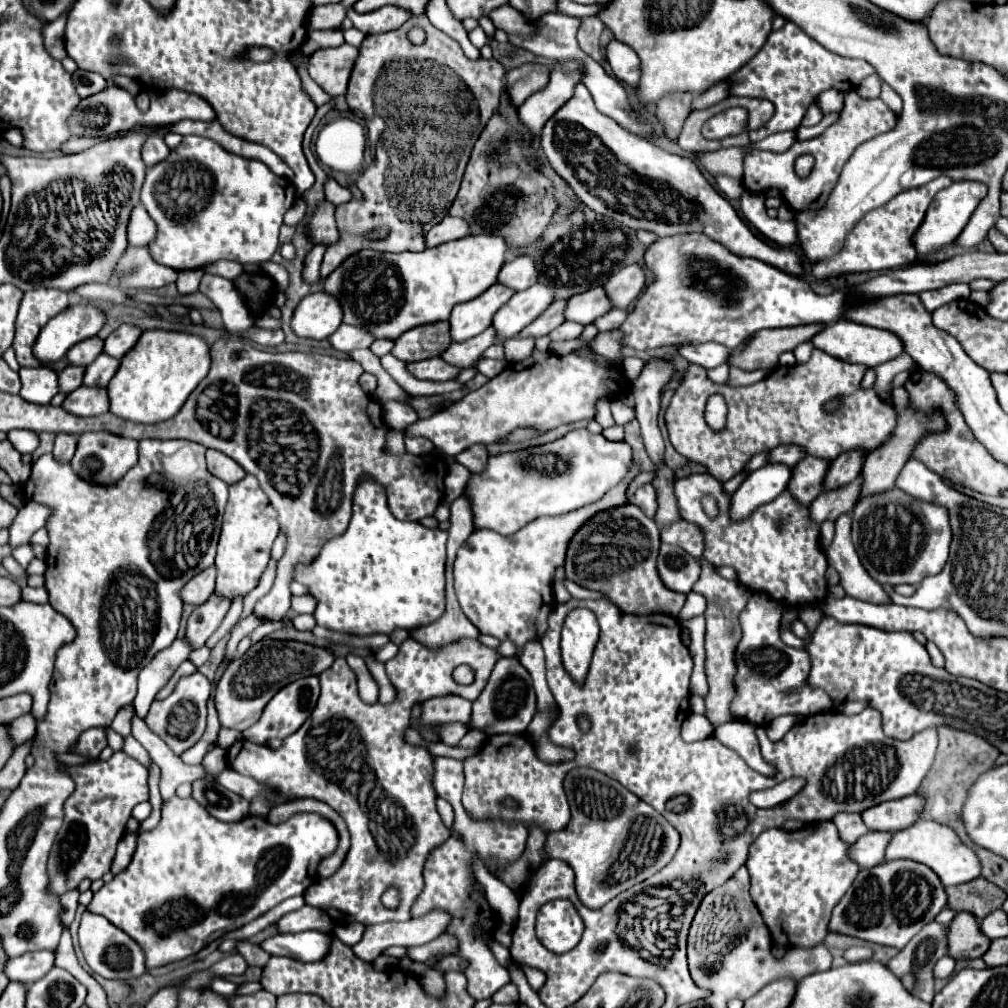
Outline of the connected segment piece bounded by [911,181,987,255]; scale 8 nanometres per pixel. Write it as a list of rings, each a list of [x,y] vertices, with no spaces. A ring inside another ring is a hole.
[[[965,181],[965,183],[953,183],[951,187],[939,191],[933,199],[933,203],[927,209],[927,215],[921,223],[921,227],[913,233],[911,241],[913,247],[917,251],[917,255],[933,255],[937,251],[941,251],[945,245],[953,243],[959,233],[963,231],[963,227],[967,225],[971,213],[975,211],[975,207],[979,205],[979,201],[987,195],[987,185],[979,183],[979,181]]]

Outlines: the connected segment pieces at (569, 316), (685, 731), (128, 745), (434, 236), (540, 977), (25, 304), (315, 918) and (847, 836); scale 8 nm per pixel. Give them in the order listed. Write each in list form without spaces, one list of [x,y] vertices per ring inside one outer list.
[[[591,287],[585,293],[573,295],[565,305],[565,319],[581,325],[589,325],[611,309],[611,303],[601,287]]]
[[[691,713],[691,715],[683,721],[683,727],[681,727],[681,737],[683,737],[683,741],[693,743],[693,741],[701,741],[701,739],[705,739],[705,737],[709,737],[709,735],[711,735],[711,725],[709,725],[709,719],[707,719],[707,717]]]
[[[131,735],[129,737],[125,737],[125,745],[123,745],[123,749],[125,749],[125,753],[127,755],[131,755],[133,759],[137,759],[139,763],[143,763],[145,767],[149,767],[149,763],[151,763],[151,759],[149,759],[149,753],[141,747],[141,743],[139,741],[135,741]]]
[[[447,217],[441,223],[437,223],[427,235],[425,235],[425,245],[427,247],[437,247],[445,241],[455,241],[467,235],[469,225],[463,219],[457,217]]]
[[[518,964],[519,967],[523,970],[528,983],[531,985],[532,989],[536,992],[543,986],[546,980],[546,976],[540,970],[531,968],[522,964]]]
[[[33,289],[25,291],[19,315],[17,315],[17,331],[13,339],[13,349],[19,359],[19,365],[25,367],[41,367],[41,363],[33,357],[31,345],[35,343],[41,327],[61,313],[69,305],[69,295],[57,289]]]
[[[303,905],[299,911],[287,913],[285,917],[281,917],[277,921],[277,927],[281,933],[301,933],[301,931],[321,931],[321,933],[329,933],[331,927],[331,919],[325,911],[317,909],[317,907],[309,907]]]
[[[841,813],[841,815],[835,815],[833,817],[833,823],[837,825],[837,829],[839,829],[839,837],[845,841],[845,843],[855,843],[861,835],[865,835],[869,829],[865,827],[865,823],[863,823],[863,819],[861,819],[861,815],[845,815],[845,813]]]

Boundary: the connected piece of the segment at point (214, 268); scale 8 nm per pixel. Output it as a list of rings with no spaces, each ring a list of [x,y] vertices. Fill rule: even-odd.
[[[217,261],[217,263],[209,263],[203,267],[205,273],[213,273],[213,275],[221,275],[229,281],[233,281],[239,273],[243,273],[243,267],[239,263],[229,263],[229,261]]]

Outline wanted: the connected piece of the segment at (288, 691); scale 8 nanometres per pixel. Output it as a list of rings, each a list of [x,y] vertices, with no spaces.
[[[311,675],[311,677],[305,677],[305,679],[297,679],[289,685],[285,685],[283,689],[277,691],[277,695],[265,705],[265,711],[261,715],[261,719],[249,727],[249,731],[243,733],[245,739],[257,743],[257,745],[265,745],[269,739],[285,739],[289,737],[291,733],[295,733],[303,723],[305,719],[311,715],[311,711],[315,709],[315,703],[319,699],[319,677],[317,675]]]

